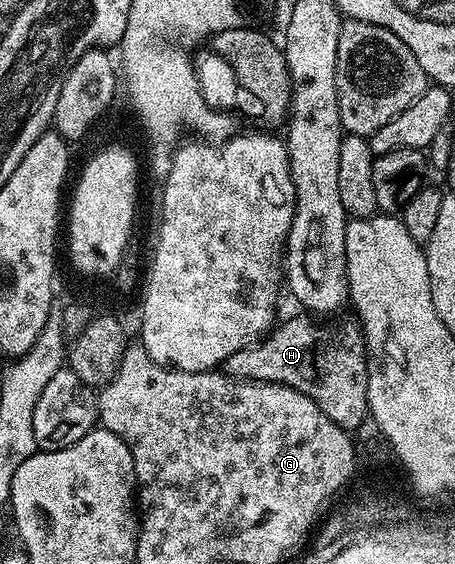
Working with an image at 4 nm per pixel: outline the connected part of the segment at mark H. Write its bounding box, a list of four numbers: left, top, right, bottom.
[222,314,369,430]

